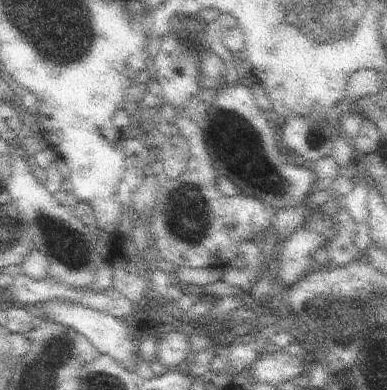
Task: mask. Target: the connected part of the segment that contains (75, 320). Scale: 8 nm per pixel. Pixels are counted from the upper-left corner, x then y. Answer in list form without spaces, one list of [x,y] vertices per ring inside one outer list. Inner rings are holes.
[[[53,299],[53,301],[47,301],[45,305],[41,305],[41,319],[59,323],[63,327],[69,327],[69,329],[81,333],[85,339],[89,339],[93,343],[93,347],[101,355],[109,355],[111,359],[119,361],[125,369],[129,369],[131,373],[135,373],[133,359],[137,355],[137,349],[135,349],[133,339],[131,339],[125,323],[121,319],[117,319],[117,317],[113,317],[109,313],[101,313],[97,309],[85,307],[83,303],[69,303],[69,301],[61,301],[61,299]]]

